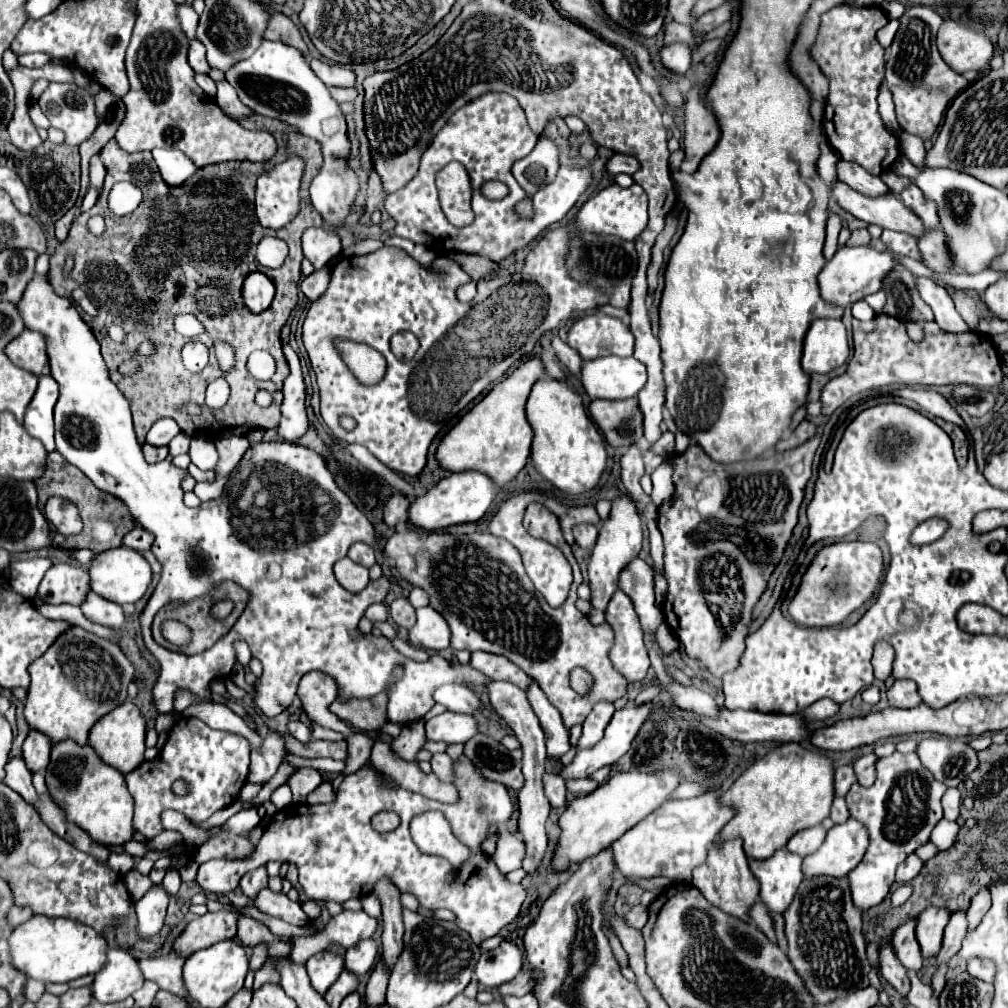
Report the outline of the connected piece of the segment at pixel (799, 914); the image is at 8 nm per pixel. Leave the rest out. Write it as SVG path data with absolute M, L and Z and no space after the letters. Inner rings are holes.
M804 878L790 908L784 912L784 920L788 958L820 1004L830 1004L832 1000L870 984L870 962L862 934L862 912L852 904L850 884L846 878Z

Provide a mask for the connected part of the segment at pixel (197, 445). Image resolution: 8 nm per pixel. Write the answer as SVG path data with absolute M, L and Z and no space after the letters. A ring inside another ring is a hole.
M192 440L190 444L190 458L200 470L216 470L218 452L212 442L208 440Z

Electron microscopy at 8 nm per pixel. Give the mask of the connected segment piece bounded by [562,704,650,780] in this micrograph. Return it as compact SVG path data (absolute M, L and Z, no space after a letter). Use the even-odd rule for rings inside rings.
M650 704L644 706L624 706L616 710L612 720L608 722L602 740L590 750L578 750L576 758L570 766L564 768L562 776L568 778L586 778L602 766L614 764L620 756L624 756L642 726L642 722L650 714Z

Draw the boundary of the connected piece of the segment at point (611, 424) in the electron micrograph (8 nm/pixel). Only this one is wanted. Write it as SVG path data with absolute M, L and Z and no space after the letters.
M636 398L594 400L588 410L610 446L628 448L642 438L644 416Z

